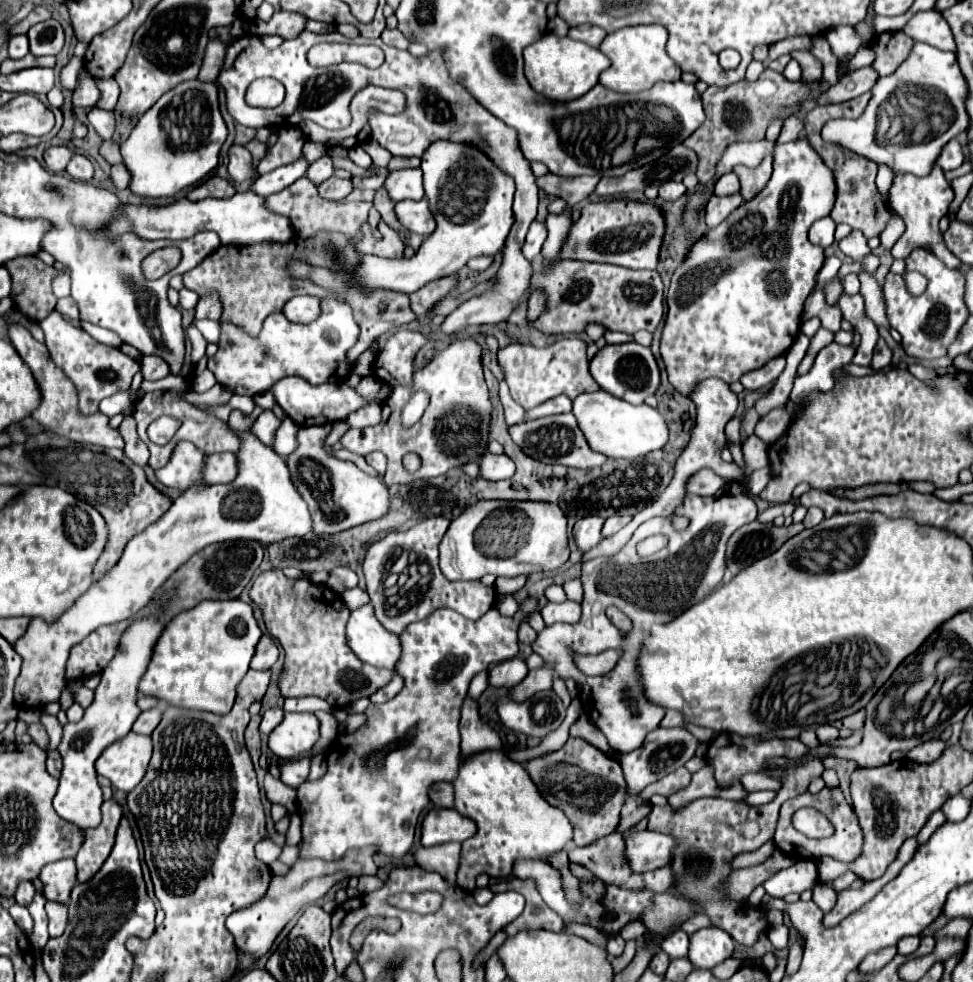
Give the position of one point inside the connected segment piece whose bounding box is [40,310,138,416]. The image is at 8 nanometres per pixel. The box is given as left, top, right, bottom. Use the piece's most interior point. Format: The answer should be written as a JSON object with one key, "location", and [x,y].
{"location":[98,370]}

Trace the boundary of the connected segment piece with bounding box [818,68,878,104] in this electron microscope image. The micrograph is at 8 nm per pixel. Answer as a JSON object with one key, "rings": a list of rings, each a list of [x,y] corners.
{"rings":[[[858,68],[848,76],[840,76],[838,84],[832,86],[830,90],[826,90],[818,104],[830,104],[830,102],[844,102],[850,100],[854,96],[860,96],[868,90],[872,90],[872,86],[878,80],[878,72],[874,68]]]}

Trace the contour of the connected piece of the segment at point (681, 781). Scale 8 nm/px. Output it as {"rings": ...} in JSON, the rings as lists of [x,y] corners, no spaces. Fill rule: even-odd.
{"rings":[[[678,768],[678,770],[674,770],[672,774],[664,776],[660,782],[654,782],[652,786],[648,786],[648,788],[644,790],[642,798],[650,798],[652,794],[670,796],[672,792],[676,792],[676,790],[688,786],[688,784],[690,784],[690,778],[692,778],[692,774],[690,774],[686,768]]]}

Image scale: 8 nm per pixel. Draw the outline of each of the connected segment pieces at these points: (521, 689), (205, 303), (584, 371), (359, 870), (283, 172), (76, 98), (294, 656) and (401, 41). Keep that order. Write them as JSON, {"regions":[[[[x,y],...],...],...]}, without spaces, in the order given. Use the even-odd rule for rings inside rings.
{"regions":[[[[546,664],[544,668],[540,670],[530,670],[528,676],[510,690],[510,698],[514,702],[526,702],[528,698],[532,698],[536,692],[542,692],[542,690],[550,690],[552,688],[552,680],[554,680],[554,670],[550,664]]],[[[208,294],[208,296],[198,300],[196,320],[204,320],[204,318],[208,318],[208,320],[220,320],[220,314],[222,314],[222,304],[216,298],[216,294]]],[[[562,338],[546,348],[534,348],[530,344],[510,344],[498,350],[498,362],[504,368],[506,384],[510,386],[514,402],[524,410],[536,408],[538,404],[560,394],[566,394],[570,400],[574,400],[578,394],[600,390],[600,386],[588,372],[586,342],[582,342],[580,338]]],[[[368,846],[362,850],[348,850],[340,860],[332,860],[332,862],[324,862],[324,860],[298,860],[288,874],[284,876],[274,876],[270,880],[270,886],[266,890],[266,894],[242,908],[236,910],[228,916],[226,920],[226,928],[230,930],[230,934],[234,934],[236,946],[244,952],[256,954],[258,958],[264,956],[270,946],[274,944],[276,936],[284,930],[284,926],[298,914],[298,910],[302,906],[314,904],[318,902],[334,884],[348,880],[350,876],[364,876],[364,874],[376,874],[376,866],[374,866],[374,854],[378,852],[376,846]]],[[[302,158],[294,164],[288,164],[288,166],[280,166],[268,174],[262,174],[258,176],[252,184],[250,184],[250,192],[258,194],[258,196],[268,196],[268,194],[274,194],[274,192],[280,192],[284,190],[286,186],[290,186],[292,182],[296,182],[298,178],[302,178],[308,170],[308,162]]],[[[80,78],[74,92],[72,92],[72,106],[84,106],[84,108],[92,108],[100,98],[100,90],[96,88],[94,78]]],[[[268,570],[256,576],[250,588],[250,600],[262,610],[266,630],[286,652],[284,676],[278,682],[284,698],[318,696],[338,710],[356,698],[368,698],[392,680],[394,672],[362,664],[348,650],[344,630],[350,610],[344,606],[340,594],[326,584],[318,586],[306,578],[292,580],[282,570]]],[[[386,28],[380,38],[382,38],[386,44],[396,46],[396,48],[400,48],[400,50],[406,50],[406,48],[410,46],[408,38],[404,38],[404,34],[402,34],[400,30],[388,30],[388,28]]]]}

